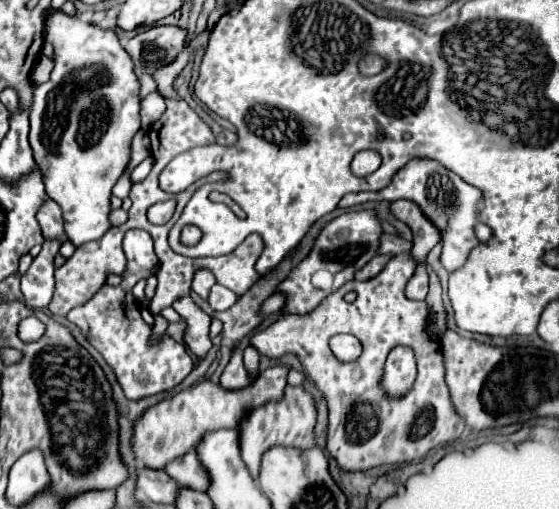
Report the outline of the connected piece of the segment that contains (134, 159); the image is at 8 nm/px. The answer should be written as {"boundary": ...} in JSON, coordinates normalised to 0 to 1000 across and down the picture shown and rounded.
{"boundary":[[[249,257],[242,269],[238,269],[238,281],[234,281],[234,305],[231,305],[231,320],[227,320],[227,332],[224,340],[238,336],[259,308],[267,308],[267,257]]]}

